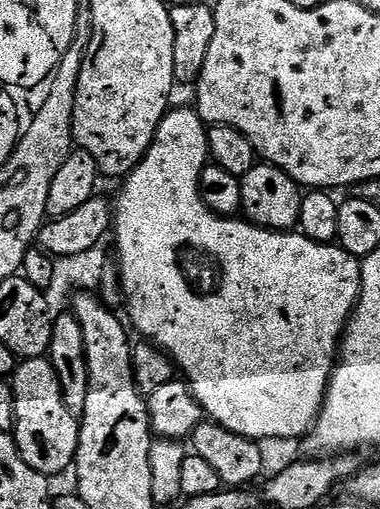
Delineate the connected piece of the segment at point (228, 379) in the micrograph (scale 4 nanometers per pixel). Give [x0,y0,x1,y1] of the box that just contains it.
[114,107,361,441]

